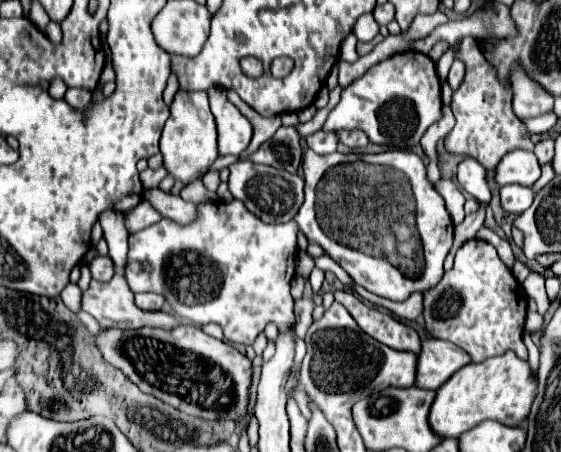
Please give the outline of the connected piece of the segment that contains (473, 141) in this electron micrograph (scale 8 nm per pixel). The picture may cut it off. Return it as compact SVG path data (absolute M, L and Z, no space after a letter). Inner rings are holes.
M464 38L454 50L452 46L448 52L436 63L436 71L441 80L441 73L445 73L447 67L452 66L454 60L462 60L466 64L466 78L462 86L452 94L452 112L456 120L456 126L452 132L444 138L446 152L452 156L470 156L476 158L484 168L490 172L496 170L496 164L512 152L512 150L534 150L534 144L528 140L526 126L516 118L516 114L510 110L512 106L512 92L496 78L496 72L492 66L484 60L482 52L478 50L478 44L474 38ZM490 106L490 110L488 110Z

